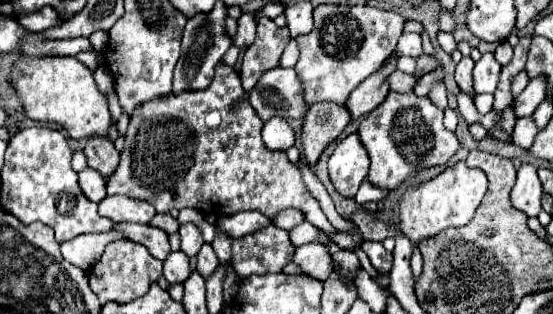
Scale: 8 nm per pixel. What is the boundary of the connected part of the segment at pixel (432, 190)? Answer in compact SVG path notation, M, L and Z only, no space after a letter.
M457 162L449 166L443 174L437 178L417 186L407 188L401 202L399 202L399 214L401 214L401 230L405 236L413 242L421 242L423 238L431 238L433 234L451 228L451 226L465 226L477 206L481 204L483 196L487 192L487 176L479 168L469 168L465 162Z

